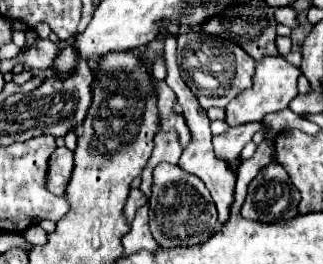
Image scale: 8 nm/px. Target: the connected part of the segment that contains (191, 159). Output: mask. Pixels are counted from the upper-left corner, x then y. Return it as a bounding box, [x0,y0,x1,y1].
[161,28,235,224]

